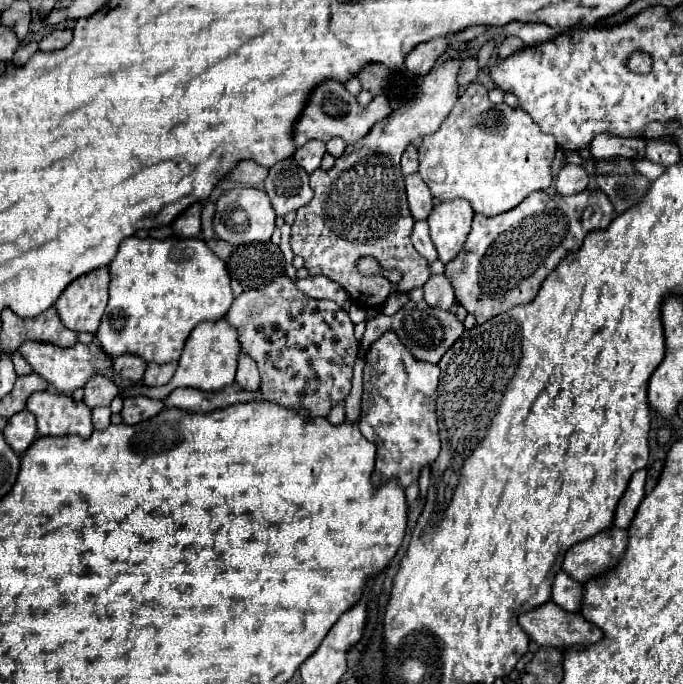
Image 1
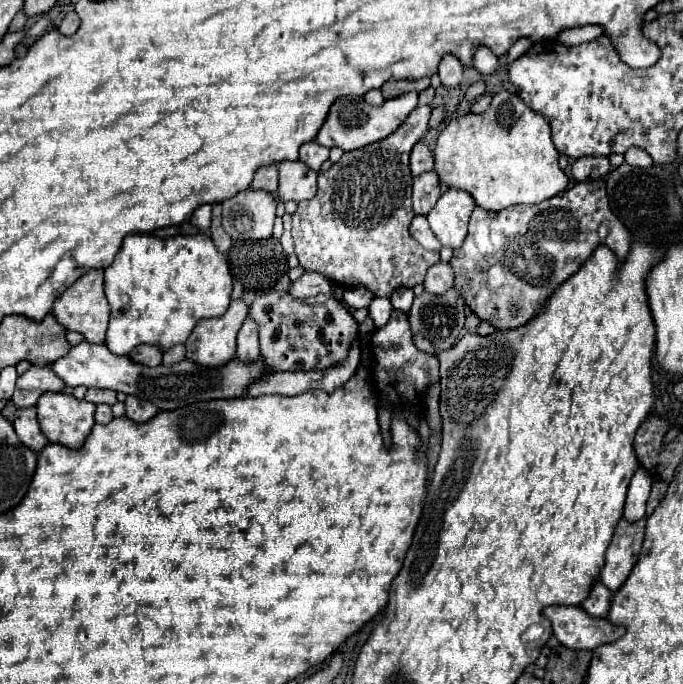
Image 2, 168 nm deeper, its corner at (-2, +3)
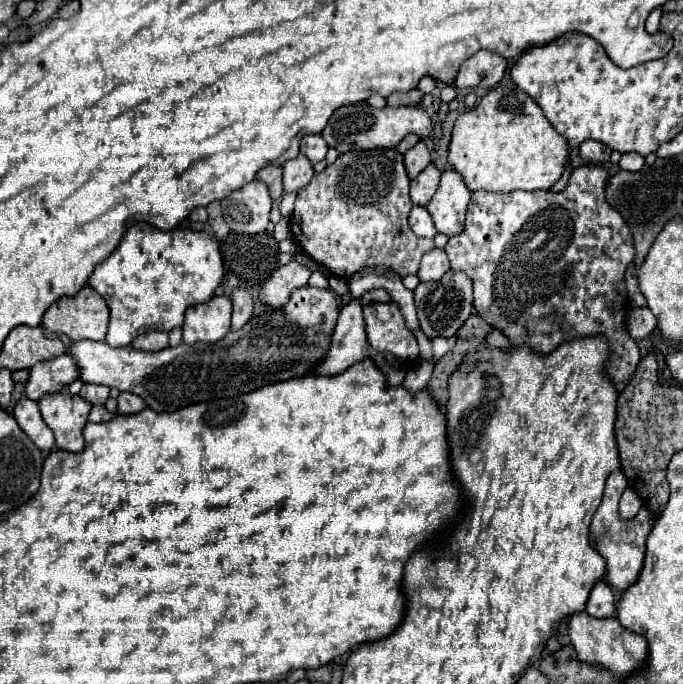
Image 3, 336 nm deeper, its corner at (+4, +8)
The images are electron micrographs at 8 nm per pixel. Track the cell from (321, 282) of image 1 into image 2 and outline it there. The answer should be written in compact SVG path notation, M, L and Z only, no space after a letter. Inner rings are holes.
M304 272L298 280L294 280L290 284L290 290L288 290L290 296L294 298L310 298L310 296L316 296L316 294L332 294L332 286L328 282L328 278L324 278L322 274L318 272Z

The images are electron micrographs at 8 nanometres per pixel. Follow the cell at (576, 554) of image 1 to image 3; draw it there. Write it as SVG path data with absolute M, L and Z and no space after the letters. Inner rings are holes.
M622 471L618 473L612 473L612 477L608 477L608 483L606 483L606 493L604 493L604 501L602 505L598 507L594 519L592 519L592 525L590 525L590 531L596 539L596 549L598 553L604 557L606 561L606 579L608 583L614 587L614 589L620 589L624 591L632 581L636 581L638 573L640 573L640 565L642 565L642 559L644 559L644 545L646 545L646 535L650 533L652 525L654 525L654 513L646 507L646 509L640 509L638 515L634 515L632 519L622 519L618 513L618 503L620 503L620 495L622 495L622 489L626 487L626 477Z

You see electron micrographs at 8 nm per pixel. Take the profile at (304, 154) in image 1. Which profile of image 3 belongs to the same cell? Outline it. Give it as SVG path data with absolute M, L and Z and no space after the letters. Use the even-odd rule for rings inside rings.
M304 135L302 145L300 145L300 153L306 155L312 163L322 161L326 157L326 151L328 151L328 145L322 139L322 135Z

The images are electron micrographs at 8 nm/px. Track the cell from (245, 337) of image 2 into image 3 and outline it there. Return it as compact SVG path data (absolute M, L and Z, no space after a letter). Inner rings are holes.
M234 289L232 303L234 303L232 329L242 329L254 317L254 301L246 289Z

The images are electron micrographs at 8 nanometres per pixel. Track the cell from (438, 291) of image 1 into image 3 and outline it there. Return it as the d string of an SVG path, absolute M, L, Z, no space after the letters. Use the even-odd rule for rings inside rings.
M432 249L420 261L418 279L422 283L426 283L426 281L438 281L448 269L450 269L450 263L448 263L446 253L442 249Z

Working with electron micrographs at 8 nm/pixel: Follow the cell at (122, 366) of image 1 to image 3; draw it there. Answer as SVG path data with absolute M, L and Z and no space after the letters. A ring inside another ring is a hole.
M160 331L142 333L140 337L136 337L136 341L132 341L132 347L146 351L146 353L162 351L162 349L168 347L168 333L160 333Z

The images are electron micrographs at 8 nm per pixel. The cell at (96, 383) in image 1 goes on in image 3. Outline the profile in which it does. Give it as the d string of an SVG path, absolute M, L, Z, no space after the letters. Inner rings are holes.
M84 383L82 389L80 389L80 397L90 401L92 405L106 403L106 399L110 397L110 389L104 387L104 385L88 385L88 383Z

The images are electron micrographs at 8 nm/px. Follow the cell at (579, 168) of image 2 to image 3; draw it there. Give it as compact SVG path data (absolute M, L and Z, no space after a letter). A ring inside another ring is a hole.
M584 141L578 151L580 151L582 161L588 165L606 165L612 153L606 145L600 145L596 141Z

